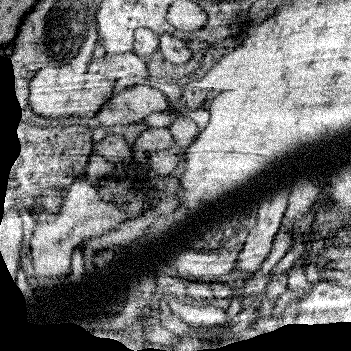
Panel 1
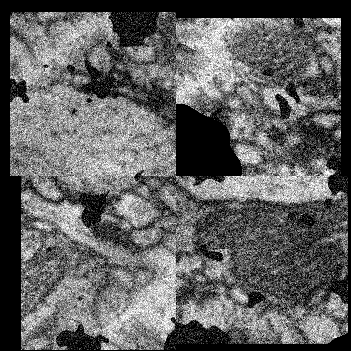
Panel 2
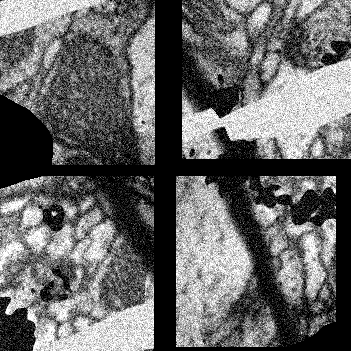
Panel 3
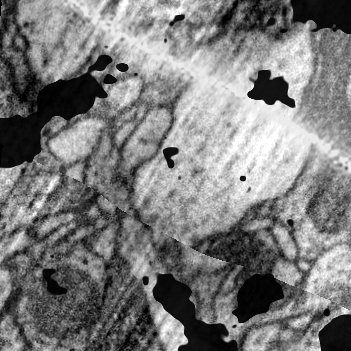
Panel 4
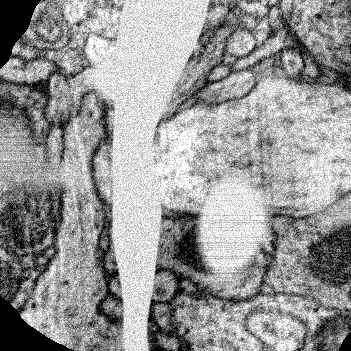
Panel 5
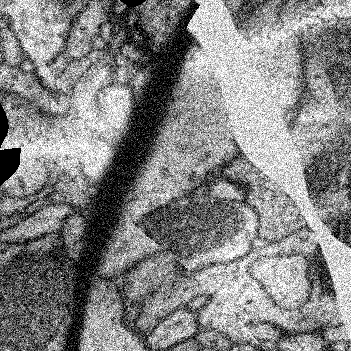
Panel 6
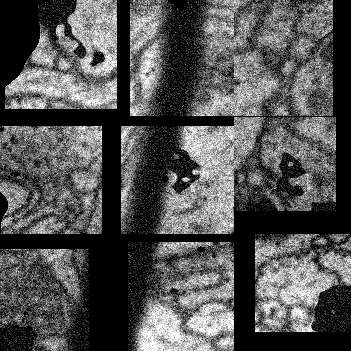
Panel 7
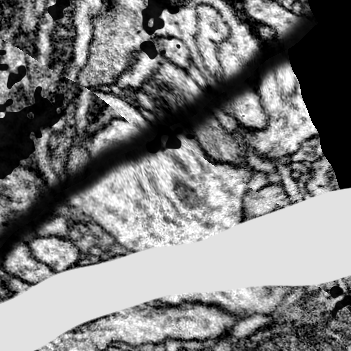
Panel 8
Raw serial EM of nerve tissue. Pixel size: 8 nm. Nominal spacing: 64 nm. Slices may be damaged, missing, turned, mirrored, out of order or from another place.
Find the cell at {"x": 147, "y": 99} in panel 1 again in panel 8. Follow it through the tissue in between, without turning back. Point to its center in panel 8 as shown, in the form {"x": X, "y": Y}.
{"x": 58, "y": 252}

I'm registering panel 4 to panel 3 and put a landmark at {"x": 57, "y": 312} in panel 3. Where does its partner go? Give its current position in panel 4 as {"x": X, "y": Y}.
{"x": 302, "y": 282}

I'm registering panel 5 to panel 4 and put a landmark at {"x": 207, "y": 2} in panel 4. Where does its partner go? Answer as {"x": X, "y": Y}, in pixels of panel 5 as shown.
{"x": 337, "y": 46}

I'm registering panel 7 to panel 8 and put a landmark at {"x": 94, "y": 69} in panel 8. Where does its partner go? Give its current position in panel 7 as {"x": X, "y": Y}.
{"x": 276, "y": 139}

